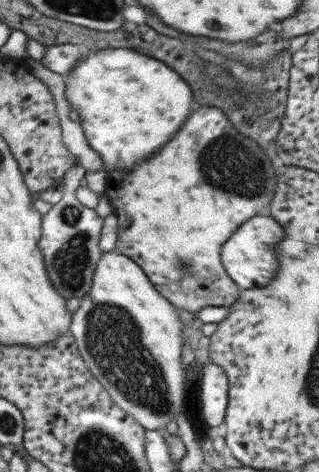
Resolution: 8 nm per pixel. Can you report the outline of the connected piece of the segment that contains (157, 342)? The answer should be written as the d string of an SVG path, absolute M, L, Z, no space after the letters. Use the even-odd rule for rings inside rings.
M110 251L110 253L102 253L102 257L100 257L100 261L98 261L98 265L96 265L94 271L92 288L90 292L81 299L80 308L76 312L73 312L69 333L74 337L77 343L77 349L79 350L82 360L86 363L87 369L102 383L102 387L110 394L112 401L114 401L118 407L126 411L126 413L129 413L145 430L159 431L161 428L167 428L168 423L172 421L177 422L178 415L183 413L184 409L184 370L186 369L186 366L182 363L184 327L185 325L179 317L179 310L176 309L174 305L171 305L162 294L158 293L152 285L152 282L148 279L148 276L144 273L144 270L135 261L126 257L126 255L122 255L118 251Z

